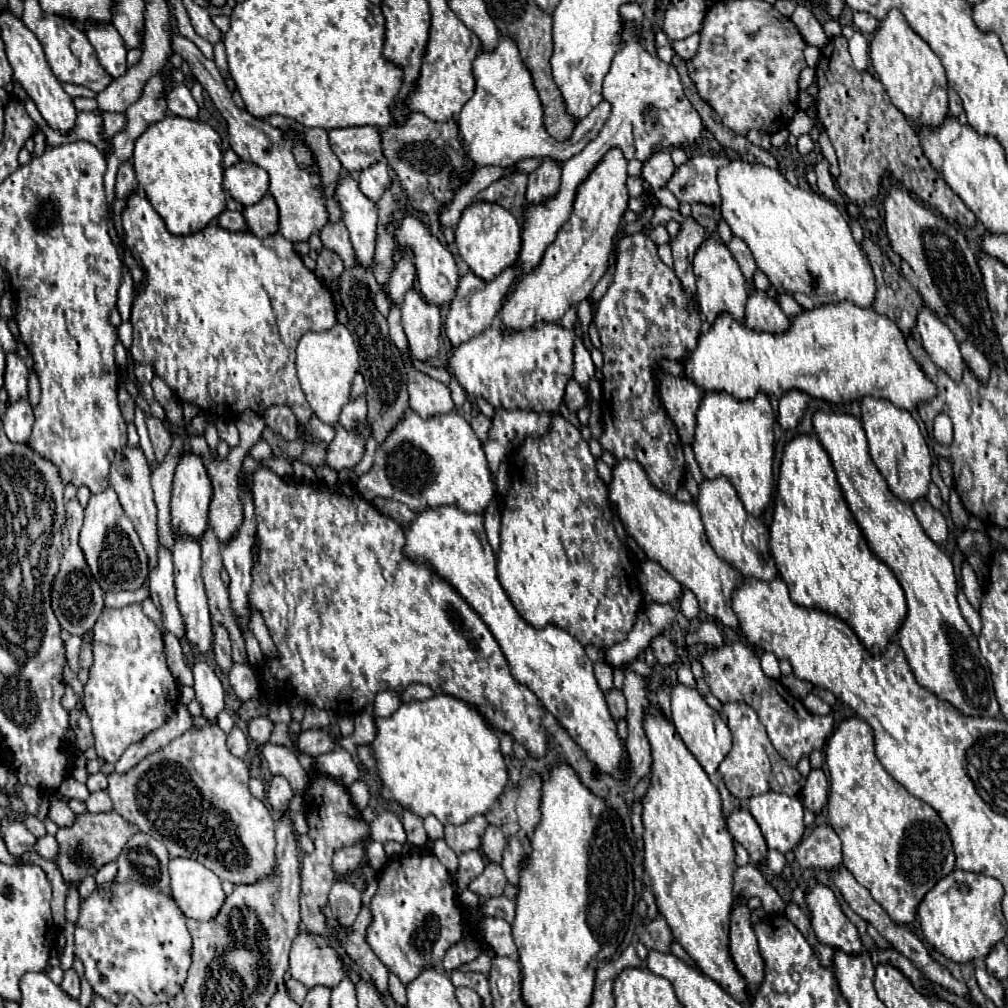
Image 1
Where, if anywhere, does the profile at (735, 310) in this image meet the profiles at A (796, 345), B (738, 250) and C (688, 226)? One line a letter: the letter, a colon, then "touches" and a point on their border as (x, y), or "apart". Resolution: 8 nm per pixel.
A: touches (730, 315)
B: touches (737, 262)
C: touches (693, 267)

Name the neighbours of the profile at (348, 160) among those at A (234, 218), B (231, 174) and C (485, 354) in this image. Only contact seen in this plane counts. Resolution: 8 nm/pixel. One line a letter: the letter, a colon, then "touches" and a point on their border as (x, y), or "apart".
A: apart
B: apart
C: apart

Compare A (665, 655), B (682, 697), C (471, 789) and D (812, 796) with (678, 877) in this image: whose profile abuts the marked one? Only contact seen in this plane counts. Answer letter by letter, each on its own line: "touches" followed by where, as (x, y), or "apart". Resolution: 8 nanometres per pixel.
A: apart
B: touches (690, 751)
C: apart
D: apart

